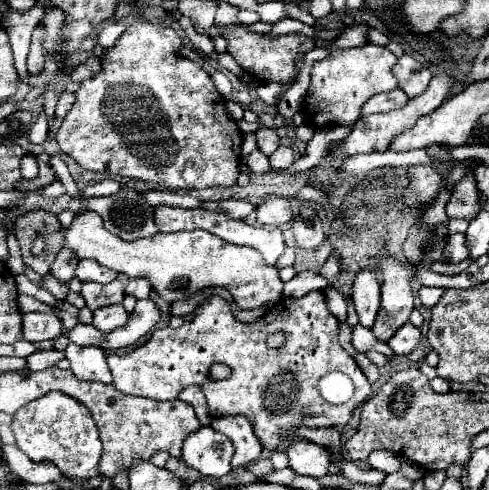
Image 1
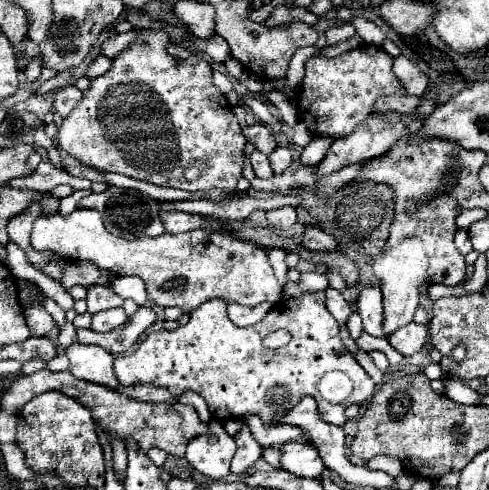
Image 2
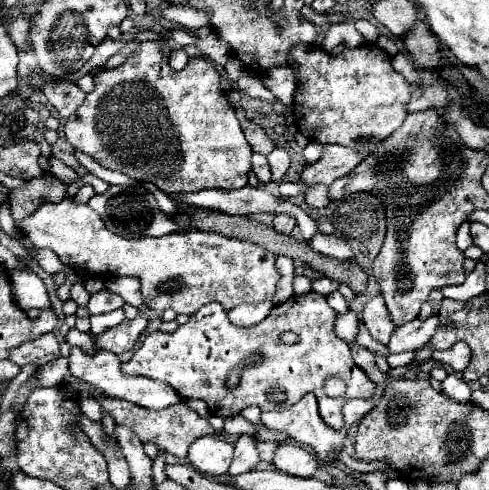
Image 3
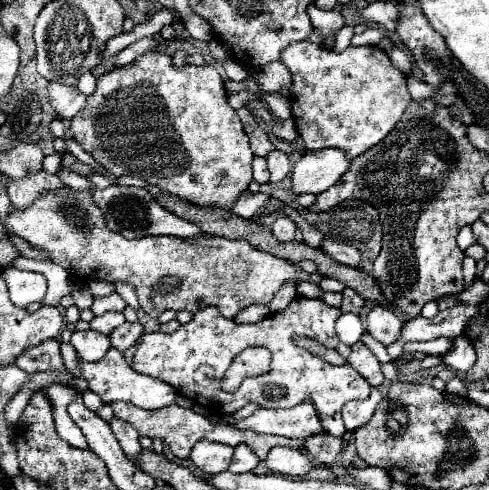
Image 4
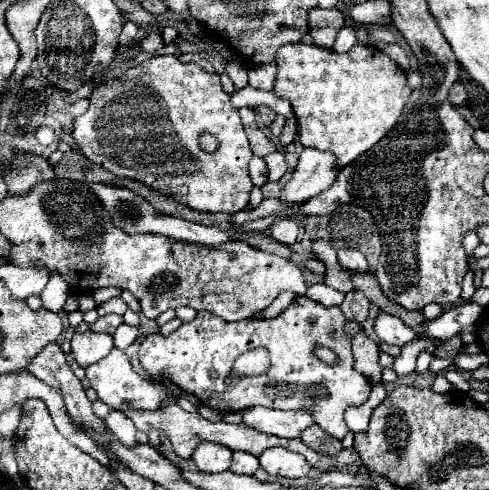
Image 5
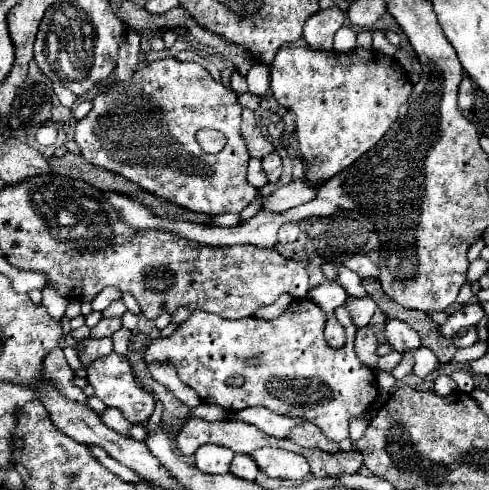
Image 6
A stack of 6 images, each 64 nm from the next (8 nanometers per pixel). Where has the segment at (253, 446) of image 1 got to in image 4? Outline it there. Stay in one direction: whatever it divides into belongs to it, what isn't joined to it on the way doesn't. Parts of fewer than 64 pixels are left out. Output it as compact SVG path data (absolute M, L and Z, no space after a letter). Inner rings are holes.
M238 444L234 448L234 458L230 464L230 472L252 472L258 466L260 460L256 460L256 454L248 448L248 444Z

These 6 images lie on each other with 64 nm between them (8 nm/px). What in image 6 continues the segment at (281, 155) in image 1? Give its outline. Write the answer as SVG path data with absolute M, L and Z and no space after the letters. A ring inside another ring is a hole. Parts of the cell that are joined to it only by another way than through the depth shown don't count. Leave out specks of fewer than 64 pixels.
M276 152L264 156L262 158L262 166L264 166L264 172L266 172L266 176L268 176L270 182L276 182L282 176L282 170L284 170L282 168L282 158Z

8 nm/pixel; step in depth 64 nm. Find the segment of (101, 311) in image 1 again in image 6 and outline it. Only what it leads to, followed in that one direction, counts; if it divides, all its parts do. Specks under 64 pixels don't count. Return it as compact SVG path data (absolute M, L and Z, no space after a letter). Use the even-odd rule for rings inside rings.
M102 318L102 320L92 328L92 336L94 336L94 338L112 336L120 326L122 326L120 318Z

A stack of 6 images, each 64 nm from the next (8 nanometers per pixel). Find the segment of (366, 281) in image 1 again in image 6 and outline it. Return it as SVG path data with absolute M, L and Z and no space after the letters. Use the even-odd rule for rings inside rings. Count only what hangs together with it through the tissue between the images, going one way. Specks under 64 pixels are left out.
M386 318L382 326L382 334L388 340L388 344L396 348L396 352L404 352L408 348L420 348L420 336L400 320Z

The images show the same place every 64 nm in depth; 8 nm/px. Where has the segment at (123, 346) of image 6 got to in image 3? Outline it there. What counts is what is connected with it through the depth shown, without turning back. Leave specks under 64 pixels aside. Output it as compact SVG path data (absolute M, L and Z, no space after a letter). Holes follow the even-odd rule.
M138 312L138 316L134 320L124 320L124 324L118 324L116 328L110 328L104 334L98 334L98 336L92 334L92 340L98 348L110 350L110 352L116 352L118 356L122 356L136 346L138 338L144 332L144 328L148 326L148 322L150 320L142 312Z

